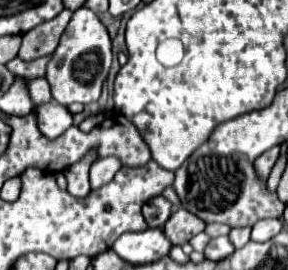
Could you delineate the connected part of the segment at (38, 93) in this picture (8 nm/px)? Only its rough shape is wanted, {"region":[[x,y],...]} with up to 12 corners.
{"region":[[45,78],[29,86],[31,100],[45,104],[51,100],[49,84]]}

